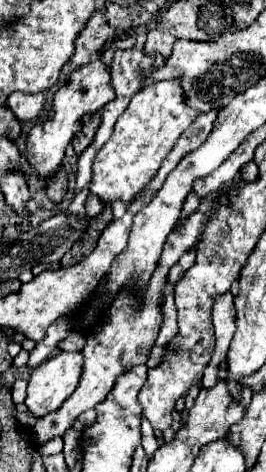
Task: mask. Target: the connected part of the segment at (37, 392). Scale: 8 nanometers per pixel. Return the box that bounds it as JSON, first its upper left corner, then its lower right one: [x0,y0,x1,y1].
[28,350,84,418]

